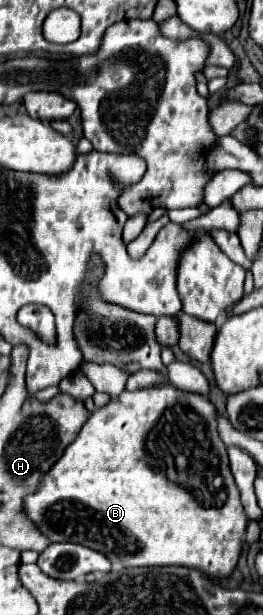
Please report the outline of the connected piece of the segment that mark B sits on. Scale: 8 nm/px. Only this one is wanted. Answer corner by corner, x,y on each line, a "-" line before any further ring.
159,383
153,387
145,387
139,391
123,391
119,397
111,399
105,407
97,409
91,413
89,421
83,425
79,431
77,439
65,449
63,457
59,463
53,465
45,481
41,481
39,489
25,497
25,513
33,519
33,523
43,531
45,537
49,537
51,543
81,543
85,547
91,547
99,553
103,553
113,567
189,567
201,571
207,579
219,581
219,579
229,579
231,573
237,567
239,555
241,555
241,541
247,529
247,515
243,511
241,499
239,499
239,489
235,485
235,479
229,469
229,459
227,459
227,447
219,437
217,431
217,409
215,405
201,393
189,393
181,391
171,383

